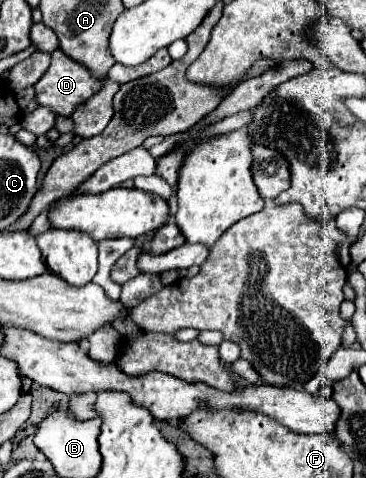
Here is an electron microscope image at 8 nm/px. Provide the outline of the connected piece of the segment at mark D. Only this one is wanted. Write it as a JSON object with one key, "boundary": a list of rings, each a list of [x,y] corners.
{"boundary":[[[55,49],[55,51],[51,53],[51,65],[49,65],[49,69],[47,69],[45,75],[35,83],[35,99],[37,99],[39,105],[49,107],[53,113],[69,117],[77,105],[85,103],[85,101],[87,101],[89,97],[93,97],[101,87],[103,87],[103,81],[95,79],[83,65],[79,65],[77,61],[73,61],[71,57],[67,57],[61,49]]]}

